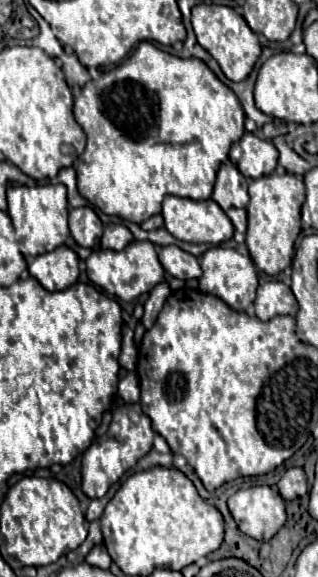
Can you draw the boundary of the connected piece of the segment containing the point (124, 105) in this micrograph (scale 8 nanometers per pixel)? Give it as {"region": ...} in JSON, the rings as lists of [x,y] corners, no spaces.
{"region":[[[141,42],[127,60],[123,60],[121,64],[117,64],[115,68],[111,68],[109,72],[101,74],[99,80],[91,80],[83,86],[83,92],[75,98],[75,120],[83,126],[85,134],[87,134],[87,146],[85,152],[79,156],[77,160],[77,184],[79,184],[79,192],[81,196],[85,196],[93,206],[97,206],[101,212],[105,214],[113,214],[119,216],[123,220],[131,220],[135,224],[141,224],[143,220],[155,216],[161,212],[161,202],[165,198],[165,194],[173,194],[173,196],[183,196],[183,198],[191,198],[191,200],[207,200],[211,198],[213,192],[213,184],[215,184],[215,174],[217,168],[223,160],[227,160],[229,148],[233,142],[237,142],[243,132],[245,132],[245,112],[241,108],[239,98],[235,96],[235,92],[231,88],[227,88],[225,84],[221,84],[221,80],[209,70],[209,66],[199,60],[199,58],[177,58],[171,56],[169,52],[159,50],[157,46],[153,46],[151,42]]]}

